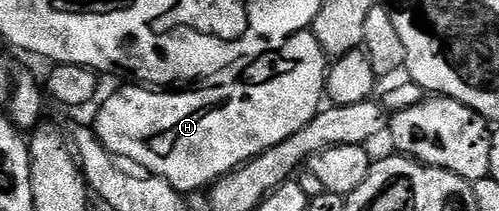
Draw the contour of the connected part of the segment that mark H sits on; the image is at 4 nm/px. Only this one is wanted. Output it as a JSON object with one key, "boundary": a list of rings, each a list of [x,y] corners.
{"boundary":[[[313,31],[298,32],[288,38],[277,54],[282,57],[282,76],[270,80],[270,84],[254,84],[254,88],[222,88],[217,92],[175,97],[146,95],[126,86],[103,102],[92,127],[113,156],[139,164],[143,173],[166,180],[178,192],[191,194],[197,188],[209,189],[214,181],[272,150],[272,146],[284,142],[296,130],[304,130],[323,107],[328,57]]]}

